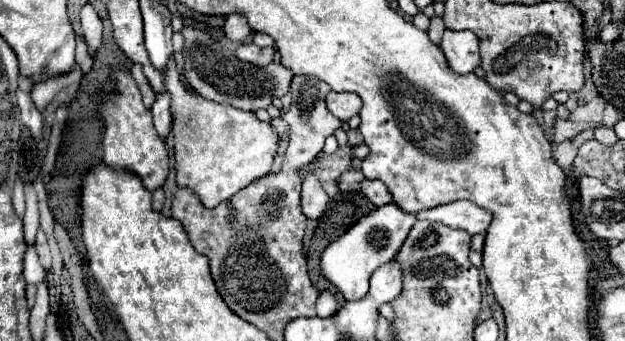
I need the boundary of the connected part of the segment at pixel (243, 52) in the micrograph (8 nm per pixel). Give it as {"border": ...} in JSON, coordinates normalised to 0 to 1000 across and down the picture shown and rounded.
{"border":[[[382,129],[382,141],[376,147],[376,164],[382,176],[392,176],[411,194],[430,188],[437,176],[437,158],[440,158],[440,141],[414,141],[408,129]]]}

